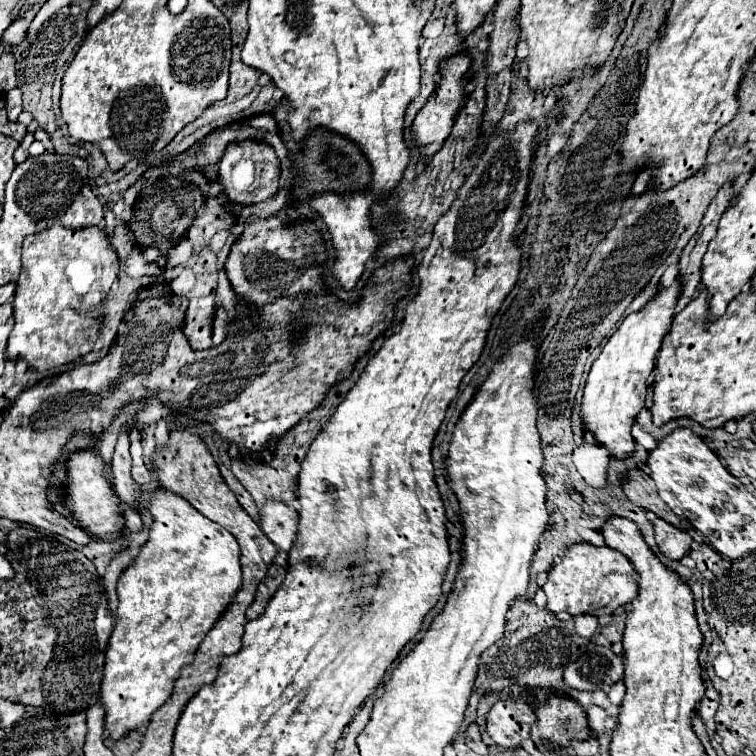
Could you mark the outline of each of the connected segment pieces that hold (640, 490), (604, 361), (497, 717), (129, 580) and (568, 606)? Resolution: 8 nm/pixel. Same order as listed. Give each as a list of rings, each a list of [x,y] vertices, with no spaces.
[[[631,470],[629,472],[629,482],[625,482],[623,490],[625,490],[627,498],[635,506],[653,512],[655,516],[663,518],[665,522],[675,524],[679,530],[685,530],[685,532],[693,530],[693,526],[687,524],[687,520],[683,520],[677,514],[673,514],[673,510],[659,498],[659,494],[655,490],[655,482],[643,470]]]
[[[675,280],[671,288],[657,294],[643,310],[627,316],[617,328],[617,332],[603,346],[601,356],[593,362],[593,368],[589,372],[579,414],[581,426],[583,430],[591,432],[595,442],[605,446],[607,454],[615,460],[625,460],[635,452],[631,426],[635,424],[637,414],[645,404],[645,380],[653,372],[655,356],[661,348],[663,338],[667,336],[667,330],[671,328],[673,312],[679,300],[679,290],[681,284]]]
[[[495,702],[487,714],[487,734],[501,748],[515,748],[535,724],[535,714],[525,702]]]
[[[157,488],[151,494],[149,512],[153,516],[149,538],[141,548],[141,554],[117,582],[119,608],[105,652],[101,702],[105,710],[105,728],[113,740],[119,740],[131,730],[141,728],[141,724],[147,722],[153,712],[171,696],[181,668],[193,662],[203,638],[229,608],[237,588],[241,586],[241,550],[233,534],[197,512],[183,496],[165,488]]]
[[[581,542],[569,546],[561,562],[549,570],[543,592],[547,594],[547,610],[553,614],[557,612],[569,612],[571,616],[613,614],[619,606],[625,606],[637,596],[637,572],[621,552],[607,546],[599,548]]]

